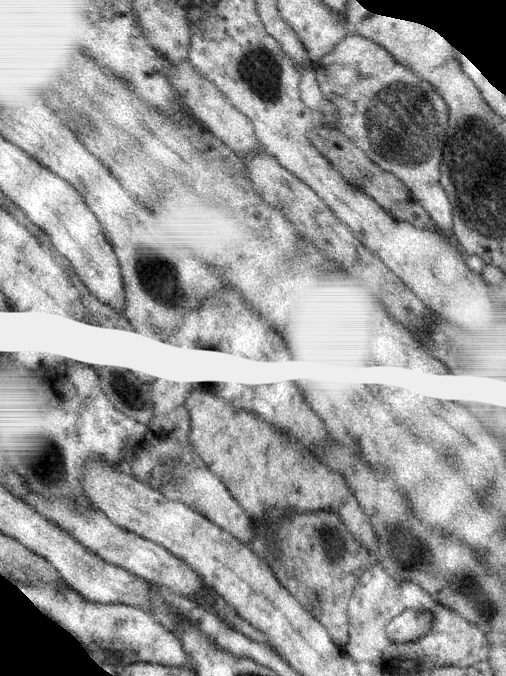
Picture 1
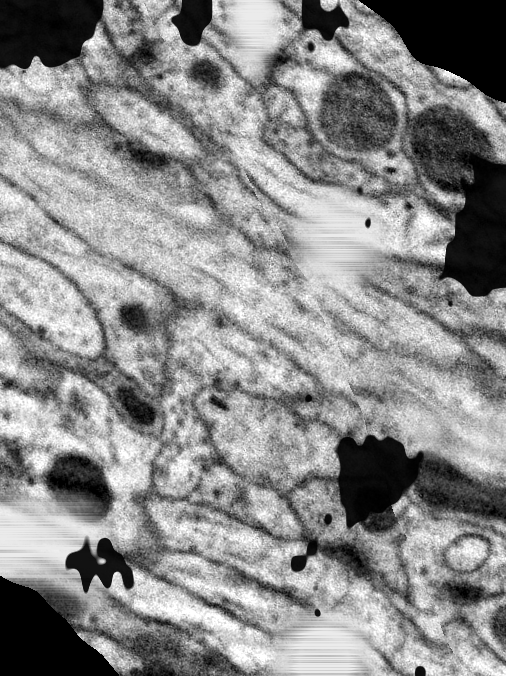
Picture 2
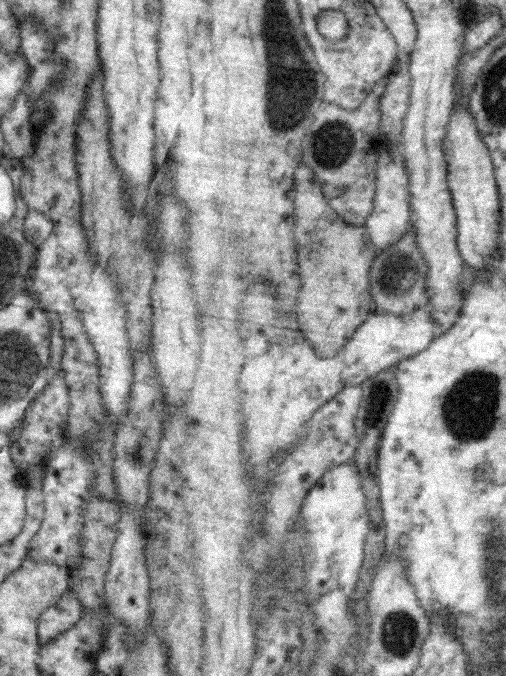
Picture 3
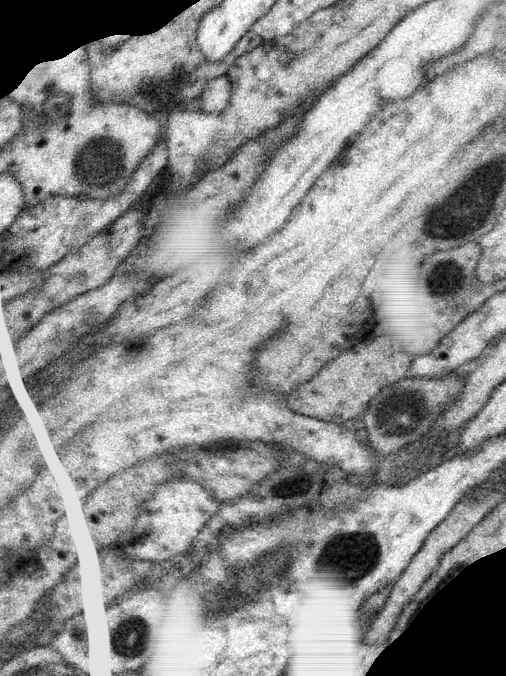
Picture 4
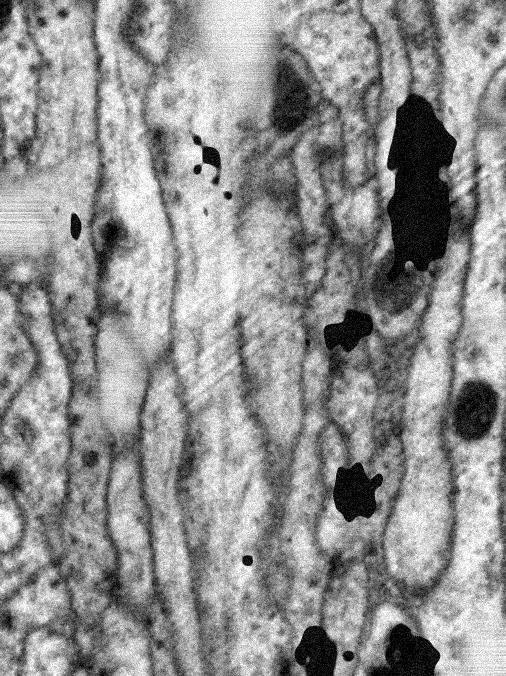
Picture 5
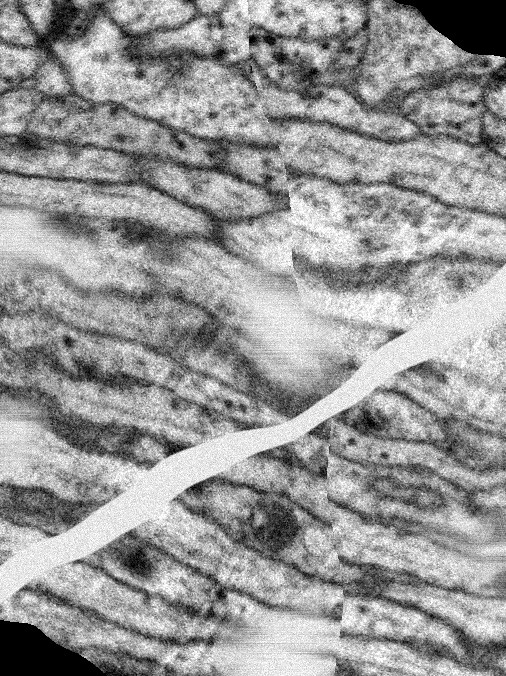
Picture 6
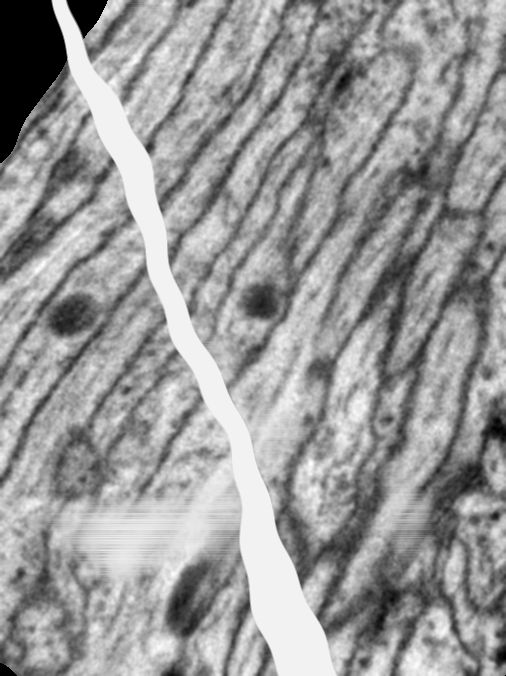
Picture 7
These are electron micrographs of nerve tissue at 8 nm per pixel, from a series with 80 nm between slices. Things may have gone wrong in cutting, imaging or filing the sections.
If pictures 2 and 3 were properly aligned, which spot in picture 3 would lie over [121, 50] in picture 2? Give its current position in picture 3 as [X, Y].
[77, 601]

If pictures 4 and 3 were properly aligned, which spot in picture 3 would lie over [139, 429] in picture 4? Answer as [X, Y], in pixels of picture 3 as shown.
[263, 485]

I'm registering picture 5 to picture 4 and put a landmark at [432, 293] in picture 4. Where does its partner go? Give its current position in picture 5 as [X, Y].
[329, 175]

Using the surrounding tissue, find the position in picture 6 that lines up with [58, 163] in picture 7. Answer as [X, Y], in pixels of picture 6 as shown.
[126, 582]

